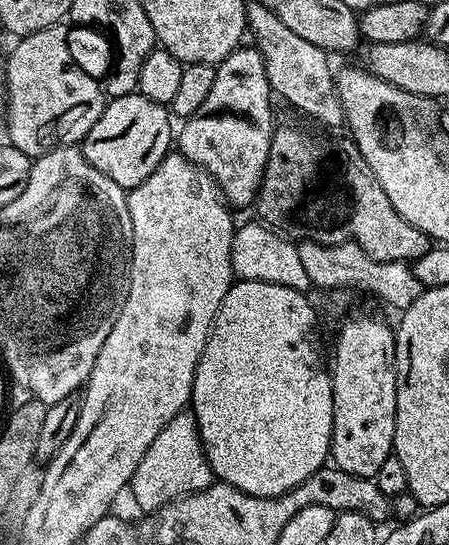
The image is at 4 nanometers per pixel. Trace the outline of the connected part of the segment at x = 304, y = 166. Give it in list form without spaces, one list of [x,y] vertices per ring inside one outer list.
[[[279,123],[275,127],[268,162],[264,166],[262,185],[258,187],[257,208],[257,219],[266,227],[285,236],[287,240],[320,244],[342,244],[354,241],[371,259],[380,263],[413,262],[425,252],[429,252],[432,247],[430,237],[416,230],[408,222],[404,222],[400,214],[396,214],[396,206],[392,206],[392,202],[388,202],[388,194],[380,190],[380,182],[376,182],[376,174],[372,174],[372,166],[364,162],[353,140],[349,138],[334,140],[330,148],[318,148],[317,138],[298,124]]]

